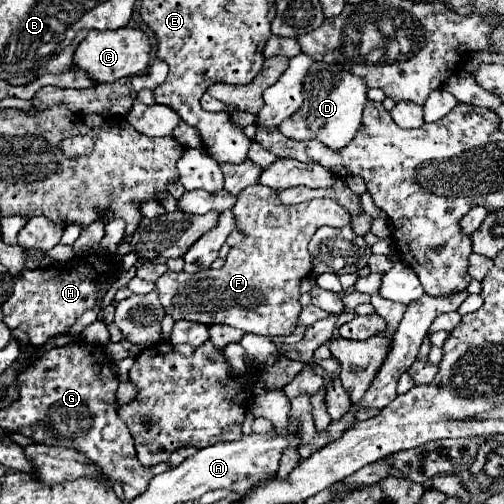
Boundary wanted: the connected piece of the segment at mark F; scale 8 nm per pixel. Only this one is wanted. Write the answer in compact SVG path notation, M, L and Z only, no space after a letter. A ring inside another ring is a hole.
M254 185L246 187L238 195L238 203L234 205L234 215L236 215L236 227L244 233L244 241L236 247L230 249L226 257L226 265L222 269L210 269L202 273L186 273L186 271L166 271L158 281L156 289L160 293L162 307L166 309L168 315L172 315L176 321L186 319L186 321L196 321L204 325L230 325L238 327L246 333L254 335L266 335L266 337L288 337L294 333L298 315L302 311L300 305L300 283L302 279L312 271L312 259L308 253L308 241L312 235L324 227L324 225L334 225L334 227L344 227L350 223L350 213L340 207L334 199L312 199L308 203L300 205L284 205L280 203L276 191L264 185Z

